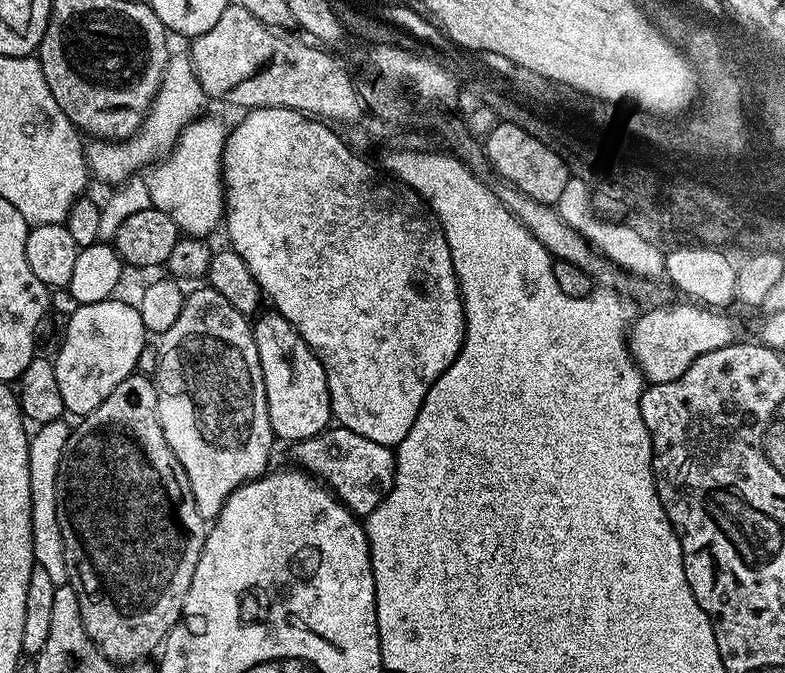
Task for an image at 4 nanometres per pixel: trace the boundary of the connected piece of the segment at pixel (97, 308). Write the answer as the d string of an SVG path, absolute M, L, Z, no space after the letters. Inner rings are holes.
M96 298L93 304L81 303L73 307L72 317L68 320L68 329L64 332L64 341L60 344L60 353L54 356L59 393L62 394L65 413L73 412L76 418L89 416L106 398L110 390L118 386L126 377L137 371L138 356L146 341L146 331L142 322L142 314L135 303L127 304L124 300L113 298Z

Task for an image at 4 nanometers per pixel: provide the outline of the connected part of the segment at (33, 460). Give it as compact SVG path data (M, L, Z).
M41 424L35 431L31 433L28 442L30 502L32 503L32 559L35 567L46 570L48 577L59 586L68 583L68 571L62 546L62 530L56 509L58 506L56 483L70 428L47 428Z

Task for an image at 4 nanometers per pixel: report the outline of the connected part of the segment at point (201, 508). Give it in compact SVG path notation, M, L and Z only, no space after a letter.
M201 286L201 288L194 289L192 293L189 291L185 295L184 305L178 318L174 321L174 326L170 327L170 330L166 330L158 345L160 356L157 359L154 383L158 394L158 414L162 422L162 434L166 434L166 442L170 442L170 450L174 450L178 462L182 462L182 470L186 470L186 474L190 478L190 490L194 494L198 514L202 514L205 522L212 522L220 515L222 506L228 501L234 490L238 490L243 484L250 483L251 480L258 479L270 468L268 459L272 456L274 437L270 426L270 414L266 406L266 386L262 382L262 366L258 358L258 346L252 337L252 324L249 317L234 310L234 306L230 302L226 302L226 298L222 298L222 294L218 294L218 290Z

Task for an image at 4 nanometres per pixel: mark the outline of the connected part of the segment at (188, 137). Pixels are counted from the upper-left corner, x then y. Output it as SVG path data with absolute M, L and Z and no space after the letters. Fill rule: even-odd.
M200 116L180 132L171 152L146 171L144 184L149 203L166 212L181 233L206 238L226 212L223 185L223 155L228 128L218 118Z

